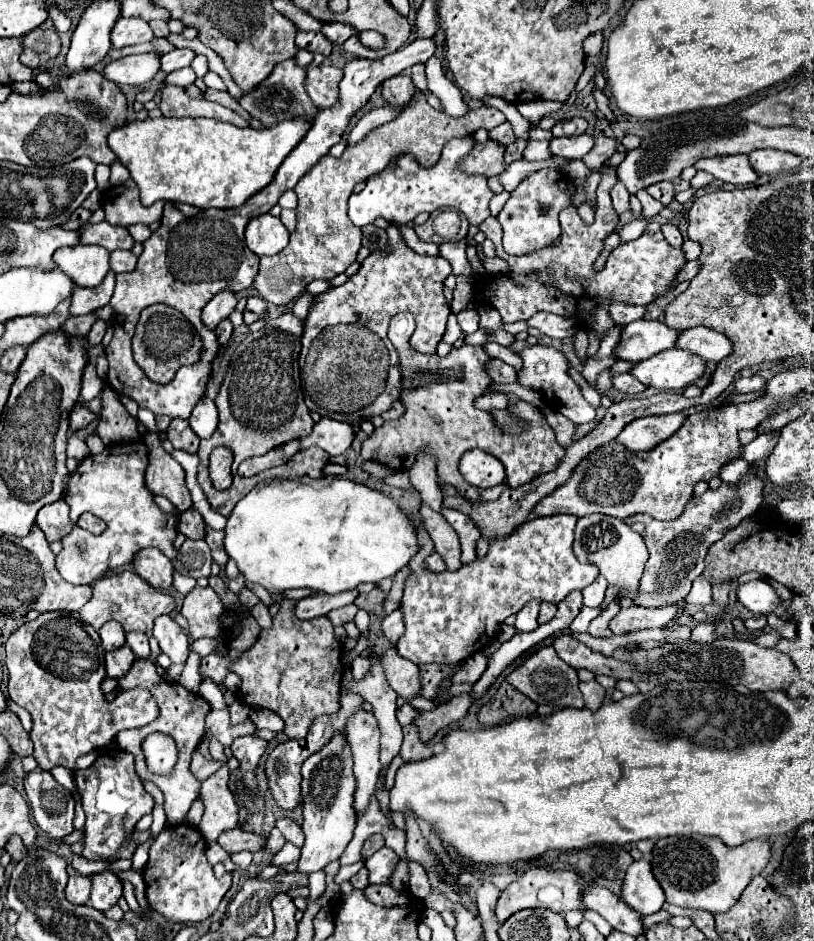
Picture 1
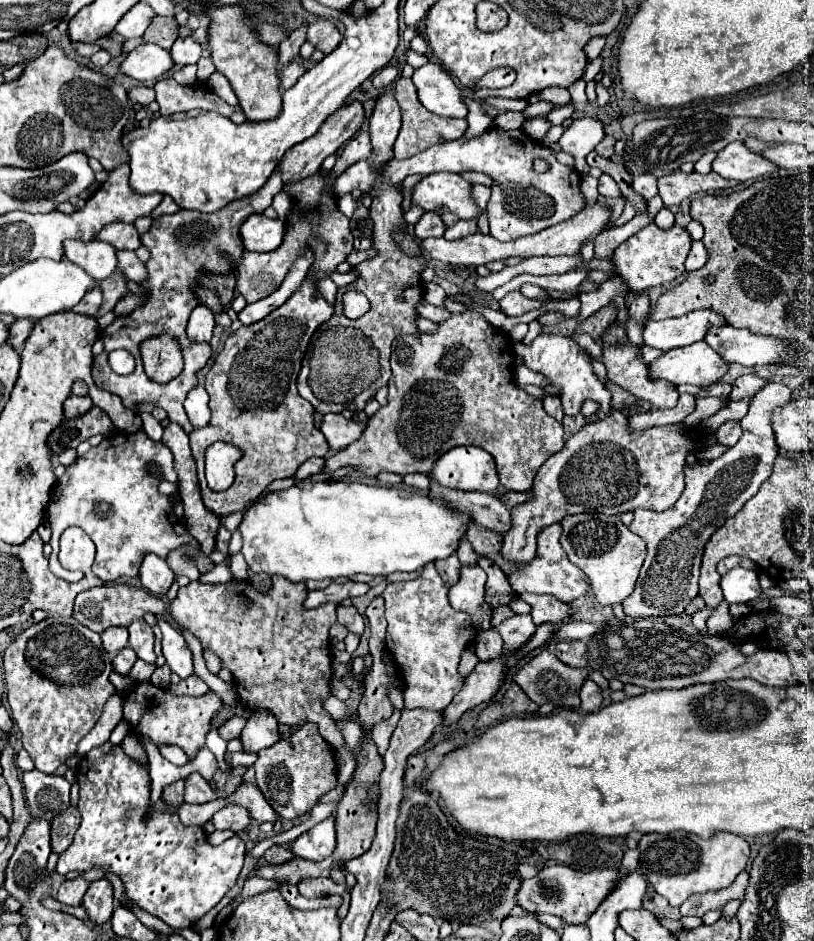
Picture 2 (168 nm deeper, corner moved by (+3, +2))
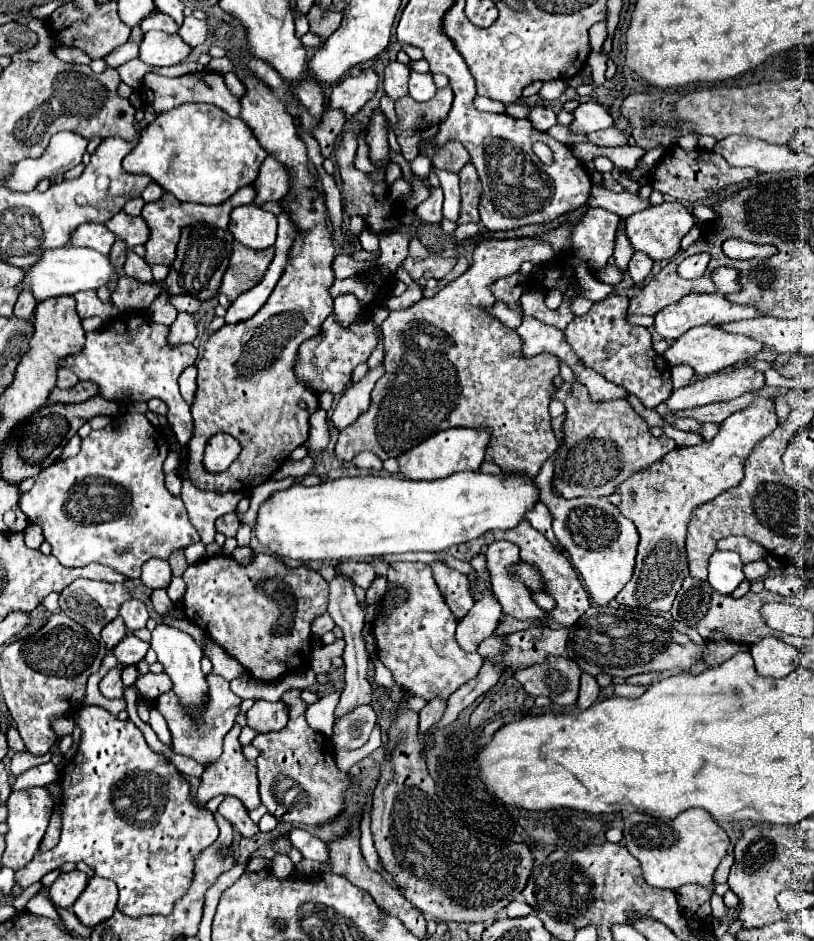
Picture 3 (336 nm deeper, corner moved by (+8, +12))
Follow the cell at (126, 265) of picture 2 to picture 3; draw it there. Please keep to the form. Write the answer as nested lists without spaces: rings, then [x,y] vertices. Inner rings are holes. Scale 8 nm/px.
[[[128,249],[128,259],[126,259],[126,263],[124,263],[124,273],[126,273],[128,277],[140,281],[140,283],[152,283],[152,281],[154,281],[148,263],[146,263],[142,257],[138,257],[132,249]]]

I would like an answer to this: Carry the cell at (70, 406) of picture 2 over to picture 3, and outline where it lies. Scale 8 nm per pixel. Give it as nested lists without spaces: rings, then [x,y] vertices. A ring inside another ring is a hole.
[[[80,381],[78,385],[70,387],[70,389],[54,389],[50,393],[50,403],[82,403],[88,401],[90,397],[98,395],[98,385],[90,383],[90,381]]]

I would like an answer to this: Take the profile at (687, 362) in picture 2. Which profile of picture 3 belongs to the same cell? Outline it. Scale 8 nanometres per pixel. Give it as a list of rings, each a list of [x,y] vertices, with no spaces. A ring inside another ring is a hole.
[[[702,325],[702,327],[694,327],[688,333],[684,333],[680,339],[674,341],[672,347],[668,347],[668,351],[664,353],[664,359],[670,365],[680,365],[686,363],[694,369],[696,375],[712,375],[722,371],[724,367],[740,361],[740,359],[750,359],[756,353],[760,353],[764,347],[762,343],[758,343],[756,339],[748,339],[746,335],[738,335],[738,333],[728,333],[722,331],[720,327],[712,327],[712,325]]]

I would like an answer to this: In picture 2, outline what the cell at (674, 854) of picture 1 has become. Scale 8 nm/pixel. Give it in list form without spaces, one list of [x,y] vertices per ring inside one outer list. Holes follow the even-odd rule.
[[[647,833],[639,841],[639,871],[647,875],[653,889],[663,895],[673,907],[679,907],[689,895],[719,891],[731,885],[741,871],[745,871],[751,847],[743,837],[731,833],[717,833],[713,839],[701,839],[693,833]]]

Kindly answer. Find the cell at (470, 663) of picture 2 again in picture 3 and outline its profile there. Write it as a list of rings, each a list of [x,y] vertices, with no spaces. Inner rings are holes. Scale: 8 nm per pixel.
[[[478,575],[474,581],[480,591],[480,599],[476,601],[474,609],[462,621],[458,621],[456,629],[456,639],[464,647],[464,651],[476,651],[478,643],[494,633],[494,625],[502,615],[502,605],[496,601],[494,593],[488,593],[488,589],[484,589]]]

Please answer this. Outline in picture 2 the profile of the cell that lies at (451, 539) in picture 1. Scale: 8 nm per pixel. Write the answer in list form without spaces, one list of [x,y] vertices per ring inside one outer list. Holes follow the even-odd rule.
[[[451,553],[451,557],[447,557],[447,559],[435,561],[435,567],[437,567],[439,575],[443,577],[445,585],[451,587],[451,585],[455,585],[459,581],[459,567],[461,567],[461,563],[459,563],[457,553]]]

